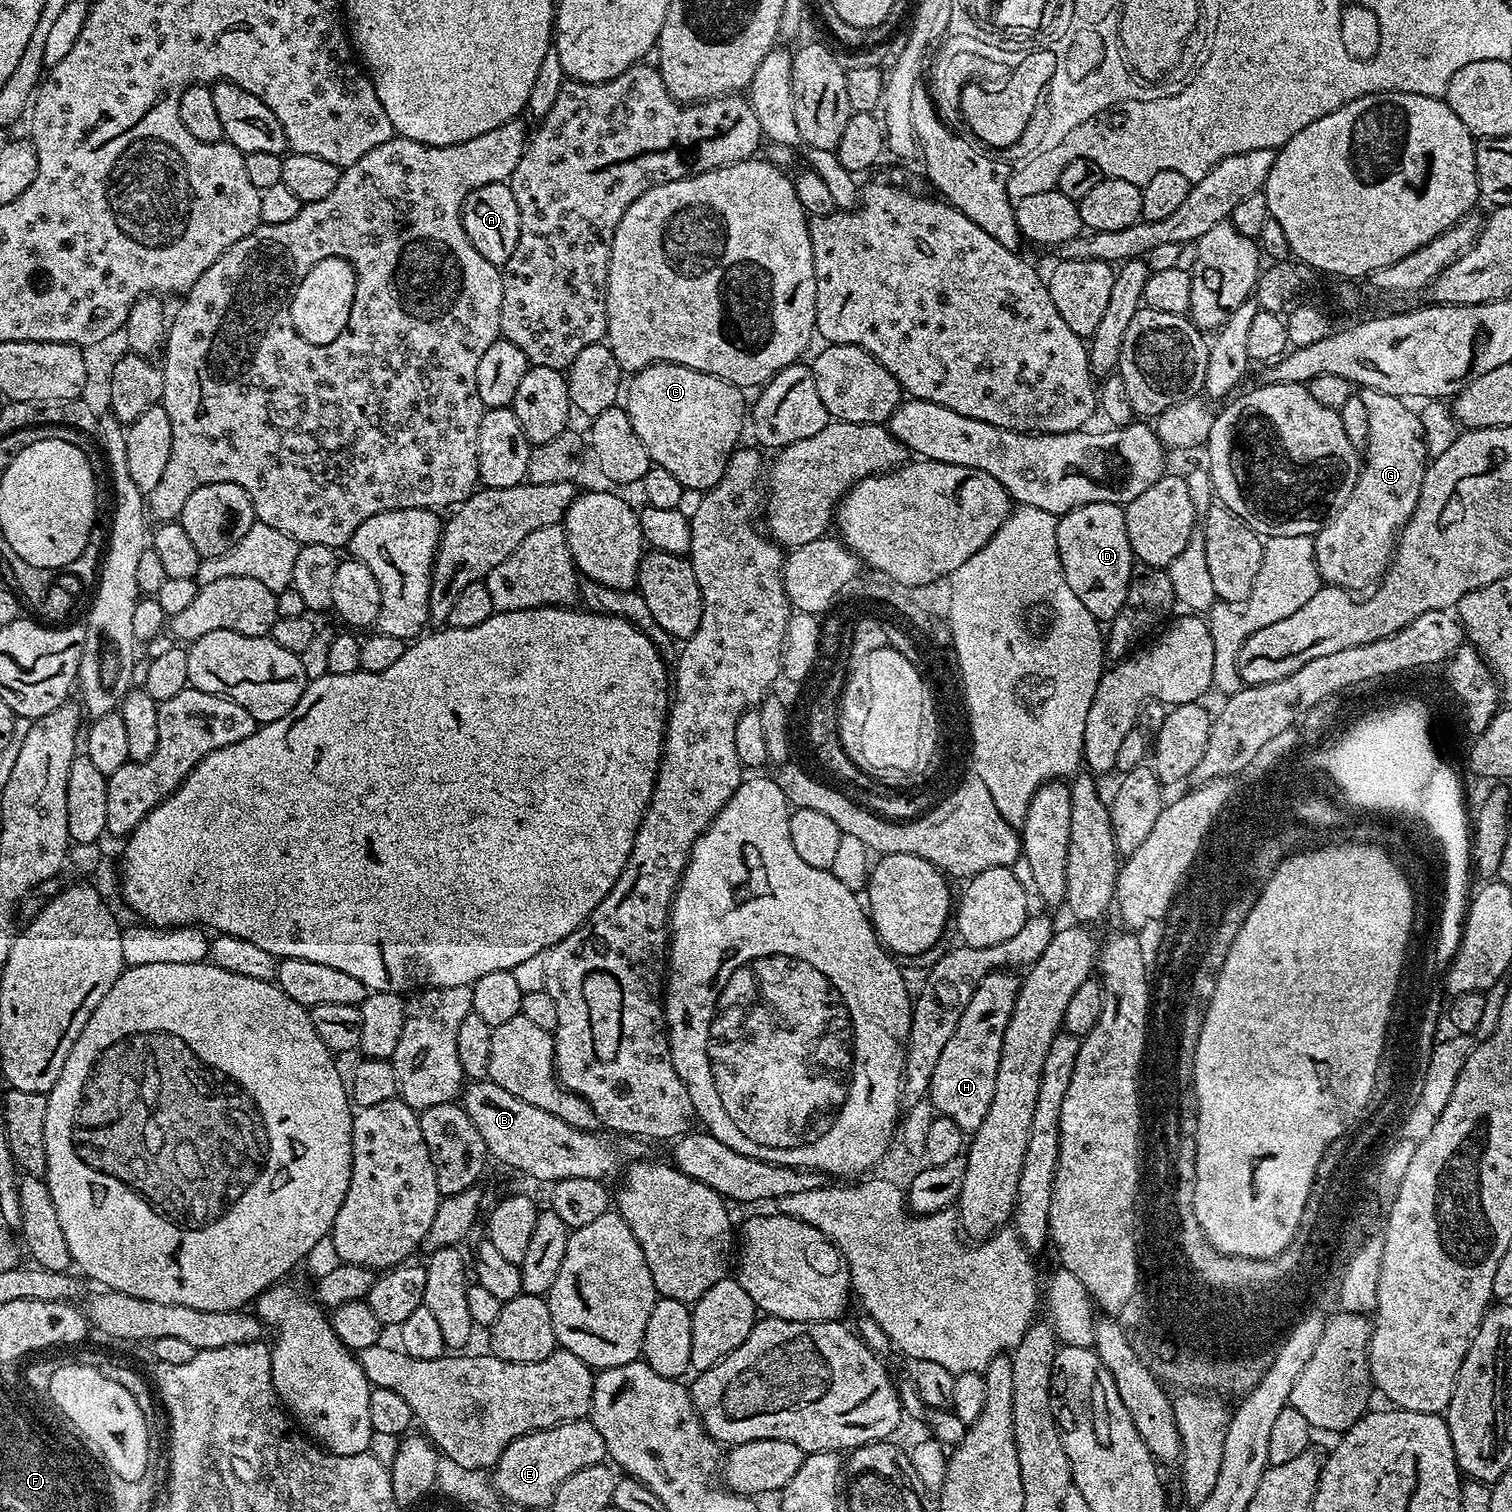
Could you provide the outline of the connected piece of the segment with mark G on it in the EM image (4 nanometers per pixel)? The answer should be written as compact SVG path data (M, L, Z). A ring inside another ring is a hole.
M1360 388L1358 395L1362 406L1366 406L1366 422L1370 422L1372 431L1362 452L1362 467L1356 477L1356 485L1354 490L1350 490L1350 498L1346 498L1346 506L1335 512L1324 526L1328 529L1328 576L1323 583L1349 590L1367 589L1383 577L1394 551L1398 530L1410 518L1418 500L1426 461L1429 459L1419 415L1411 412L1401 397L1382 394L1382 390L1373 388Z

